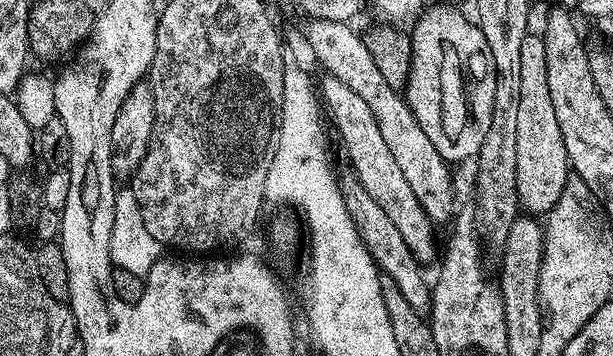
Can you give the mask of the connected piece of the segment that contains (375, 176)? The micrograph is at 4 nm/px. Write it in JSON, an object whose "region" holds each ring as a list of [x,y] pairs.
{"region":[[[327,75],[321,76],[321,78],[321,81],[318,81],[318,96],[322,102],[322,109],[330,125],[330,120],[332,120],[333,127],[340,132],[341,143],[348,148],[348,161],[352,164],[349,165],[351,172],[355,173],[357,179],[362,183],[362,187],[366,187],[370,199],[374,199],[374,203],[378,203],[378,207],[382,207],[382,211],[386,211],[386,215],[390,215],[390,223],[394,223],[394,227],[398,227],[402,239],[406,239],[406,247],[410,247],[417,262],[425,263],[424,261],[432,260],[435,262],[438,257],[438,249],[436,253],[436,233],[432,230],[435,229],[434,223],[428,218],[426,211],[422,211],[422,203],[418,203],[418,199],[415,198],[410,183],[406,183],[406,175],[402,175],[398,163],[394,163],[394,155],[390,155],[390,147],[386,147],[386,142],[382,140],[382,131],[378,131],[378,123],[374,119],[374,115],[370,115],[370,107],[366,107],[366,102],[357,93],[350,91],[350,87],[346,87],[346,83],[342,83],[342,79],[334,79]]]}

